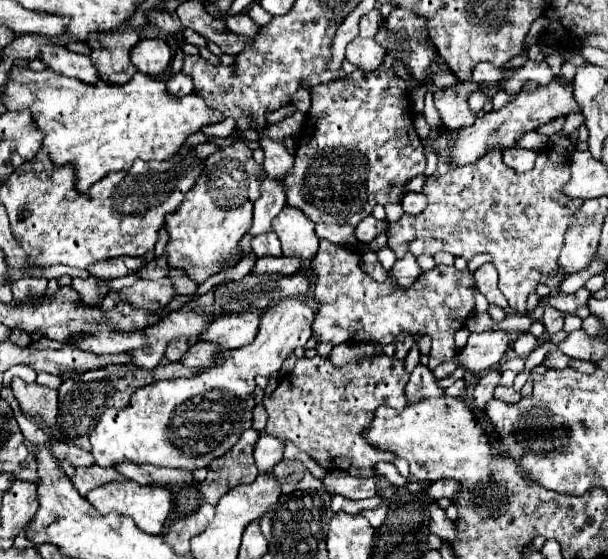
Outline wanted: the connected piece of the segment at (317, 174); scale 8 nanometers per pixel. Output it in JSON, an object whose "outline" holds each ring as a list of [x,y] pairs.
{"outline":[[[353,71],[345,79],[319,83],[311,87],[311,109],[307,123],[297,135],[295,165],[285,179],[287,205],[303,211],[311,221],[357,225],[375,205],[397,203],[403,185],[425,171],[425,151],[413,127],[413,111],[409,91],[403,79],[391,73]]]}

